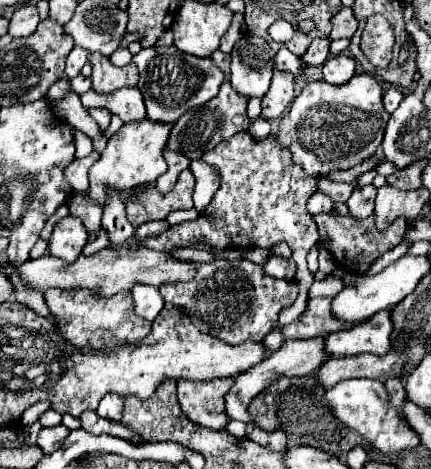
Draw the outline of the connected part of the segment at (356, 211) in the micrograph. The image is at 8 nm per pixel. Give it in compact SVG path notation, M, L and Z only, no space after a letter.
M365 185L365 187L355 187L347 207L349 207L349 215L357 221L367 219L373 213L373 201L375 201L375 193L377 189L373 185Z

